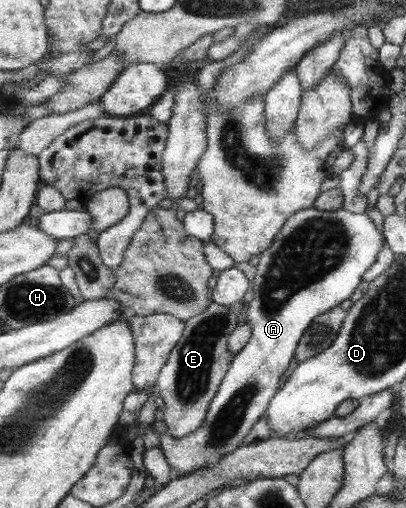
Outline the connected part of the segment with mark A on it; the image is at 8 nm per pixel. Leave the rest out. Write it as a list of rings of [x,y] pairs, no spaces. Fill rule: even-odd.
[[[310,207],[310,209],[302,209],[298,213],[294,213],[290,219],[286,220],[280,233],[277,233],[272,245],[266,248],[260,255],[258,265],[256,265],[256,275],[253,282],[254,298],[250,301],[246,308],[241,311],[242,319],[250,324],[252,333],[250,339],[246,342],[246,345],[233,356],[229,371],[226,372],[225,379],[222,380],[221,387],[218,388],[216,397],[213,398],[212,404],[209,406],[208,416],[205,418],[204,425],[194,433],[190,433],[189,436],[180,437],[179,439],[169,435],[167,432],[160,434],[160,447],[162,451],[166,453],[166,462],[169,467],[173,470],[175,477],[186,476],[187,474],[197,472],[200,469],[210,468],[219,465],[225,456],[229,456],[234,449],[243,445],[243,439],[250,433],[250,430],[254,427],[261,417],[265,415],[266,409],[268,408],[269,402],[272,397],[276,394],[276,390],[280,387],[282,375],[289,371],[295,364],[295,351],[302,335],[306,328],[312,323],[312,320],[318,315],[332,309],[332,307],[342,303],[345,299],[350,298],[352,293],[356,291],[358,285],[362,281],[362,275],[368,271],[368,268],[376,261],[378,252],[382,250],[384,243],[384,235],[374,225],[374,221],[370,219],[370,216],[366,212],[352,213],[346,211],[346,209],[336,210],[320,210],[316,207]]]

